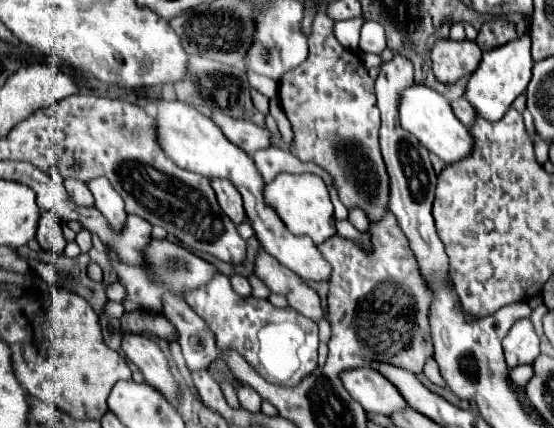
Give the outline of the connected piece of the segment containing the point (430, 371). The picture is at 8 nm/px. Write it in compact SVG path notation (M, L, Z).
M430 361L426 367L424 367L424 375L434 383L434 385L440 385L440 387L446 387L446 381L444 377L440 375L440 369L436 365L436 361Z

